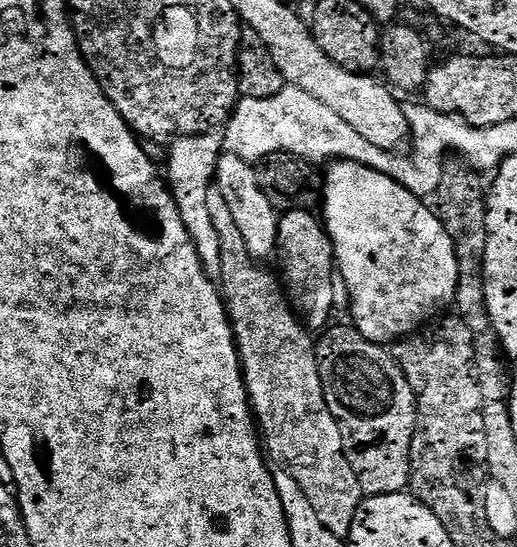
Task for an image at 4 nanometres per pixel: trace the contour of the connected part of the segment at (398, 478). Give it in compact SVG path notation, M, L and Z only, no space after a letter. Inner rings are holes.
M332 325L321 336L316 345L319 377L326 403L342 431L344 458L354 475L358 475L358 483L367 496L405 492L412 479L412 436L418 424L416 394L411 383L401 371L395 356L385 346L373 345L361 337L355 326Z

